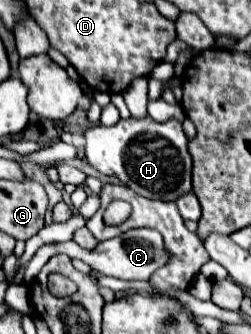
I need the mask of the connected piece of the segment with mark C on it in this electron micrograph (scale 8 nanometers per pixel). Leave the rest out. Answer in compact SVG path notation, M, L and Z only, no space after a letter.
M131 229L127 233L123 233L121 237L109 239L99 243L95 249L87 251L87 249L79 249L79 245L75 245L75 241L65 241L65 243L47 243L43 247L37 249L37 253L33 255L31 263L25 269L25 277L23 283L29 285L37 273L41 271L41 267L53 257L53 255L67 255L71 259L81 259L85 261L93 271L97 271L99 275L109 275L109 277L117 277L117 279L139 279L139 281L147 281L159 267L163 267L167 263L167 251L163 249L163 237L159 237L159 233L155 233L153 229Z

